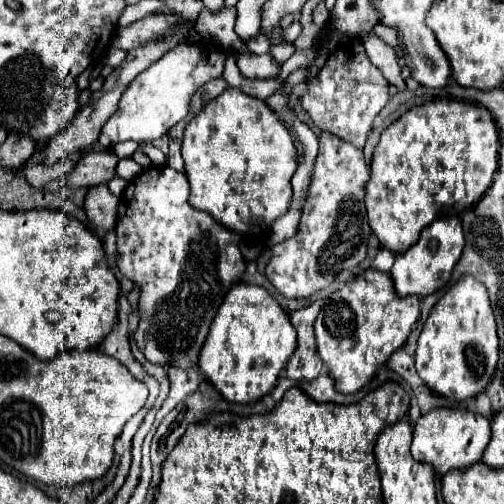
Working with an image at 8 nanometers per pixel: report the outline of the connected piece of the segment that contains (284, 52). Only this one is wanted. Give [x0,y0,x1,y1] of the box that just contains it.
[271,44,295,64]

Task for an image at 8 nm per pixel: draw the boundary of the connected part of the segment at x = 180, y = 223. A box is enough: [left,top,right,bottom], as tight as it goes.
[117,166,245,370]

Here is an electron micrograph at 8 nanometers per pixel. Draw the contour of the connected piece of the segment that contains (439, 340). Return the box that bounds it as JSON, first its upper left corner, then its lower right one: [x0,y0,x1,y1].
[415,276,499,400]

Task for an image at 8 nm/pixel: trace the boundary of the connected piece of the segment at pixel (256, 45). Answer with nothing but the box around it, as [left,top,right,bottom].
[243,31,270,55]

